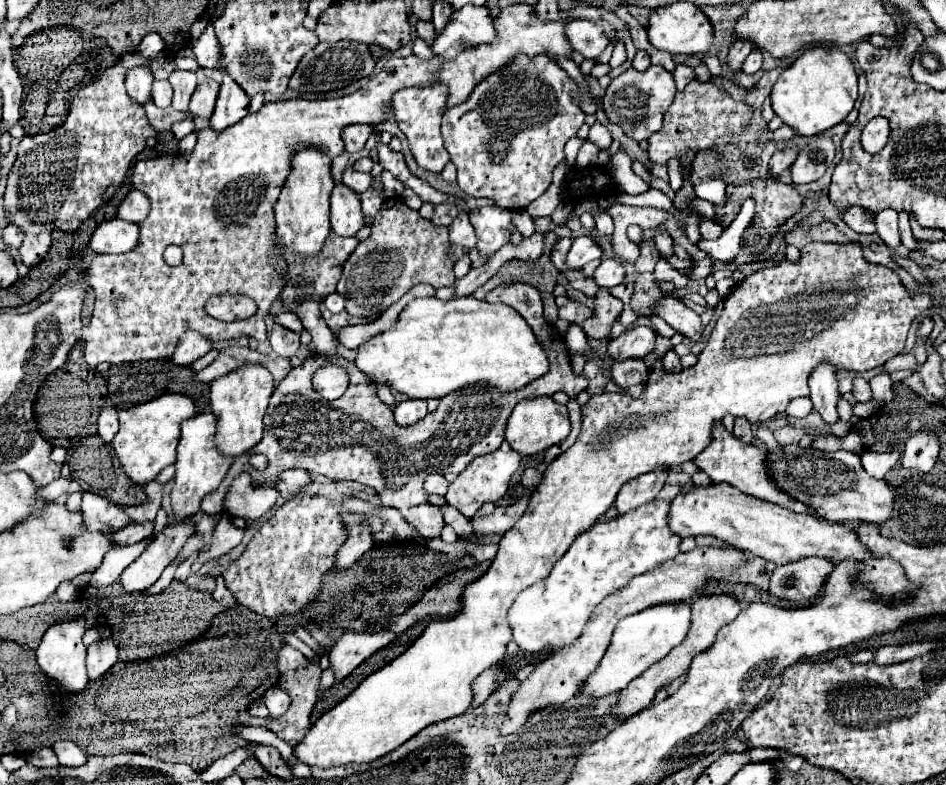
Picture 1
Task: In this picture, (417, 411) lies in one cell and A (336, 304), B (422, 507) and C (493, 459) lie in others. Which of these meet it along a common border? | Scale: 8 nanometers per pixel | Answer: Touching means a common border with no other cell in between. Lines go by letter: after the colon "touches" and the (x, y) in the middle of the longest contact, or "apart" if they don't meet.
A: apart
B: touches (407, 424)
C: apart

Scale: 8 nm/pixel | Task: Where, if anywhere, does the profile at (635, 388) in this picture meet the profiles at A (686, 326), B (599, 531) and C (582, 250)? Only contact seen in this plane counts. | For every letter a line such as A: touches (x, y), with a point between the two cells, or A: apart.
A: apart
B: apart
C: apart

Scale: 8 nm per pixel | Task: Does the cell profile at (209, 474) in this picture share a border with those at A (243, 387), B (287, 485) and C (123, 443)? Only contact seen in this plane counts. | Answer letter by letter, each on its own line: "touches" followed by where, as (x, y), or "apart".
A: touches (215, 434)
B: apart
C: touches (180, 433)

